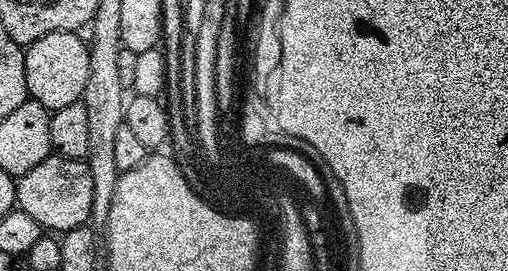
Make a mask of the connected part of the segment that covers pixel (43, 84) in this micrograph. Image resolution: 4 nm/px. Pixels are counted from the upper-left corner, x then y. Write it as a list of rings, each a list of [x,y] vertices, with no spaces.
[[[52,33],[33,42],[25,49],[25,78],[29,97],[47,110],[67,107],[82,100],[87,87],[87,75],[91,71],[89,46],[84,36],[72,33]]]

